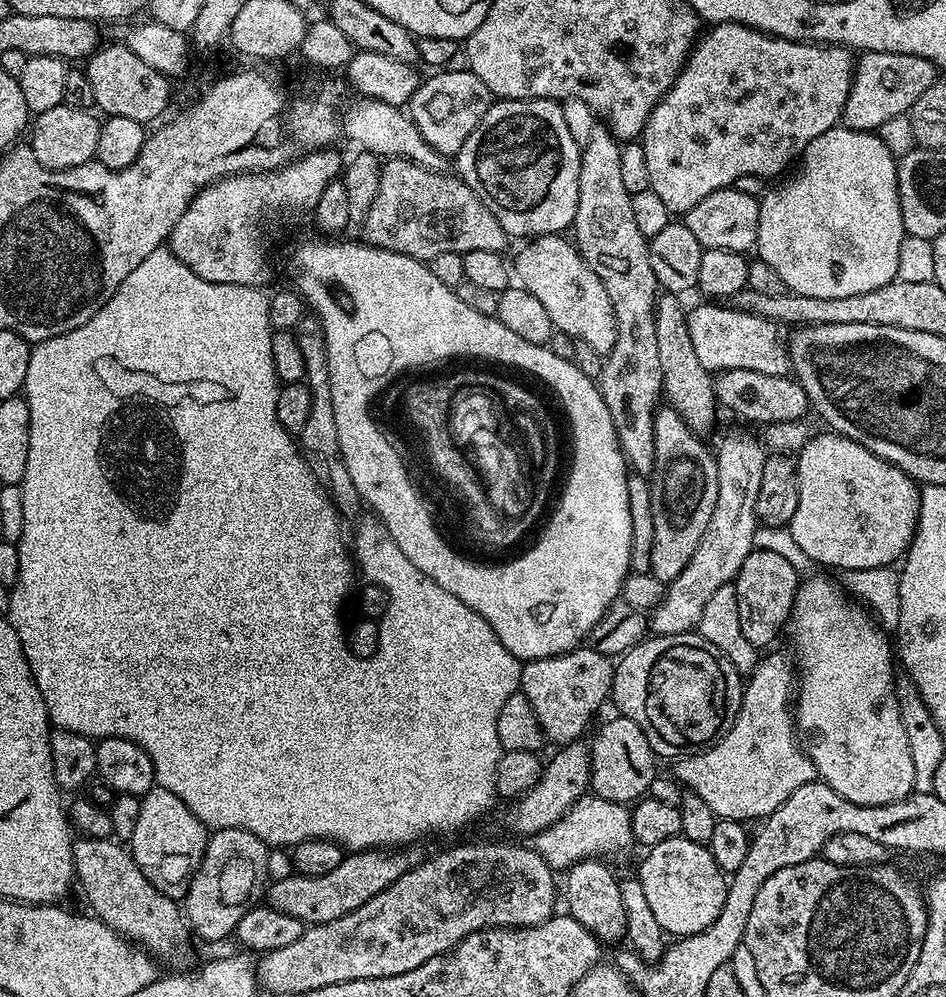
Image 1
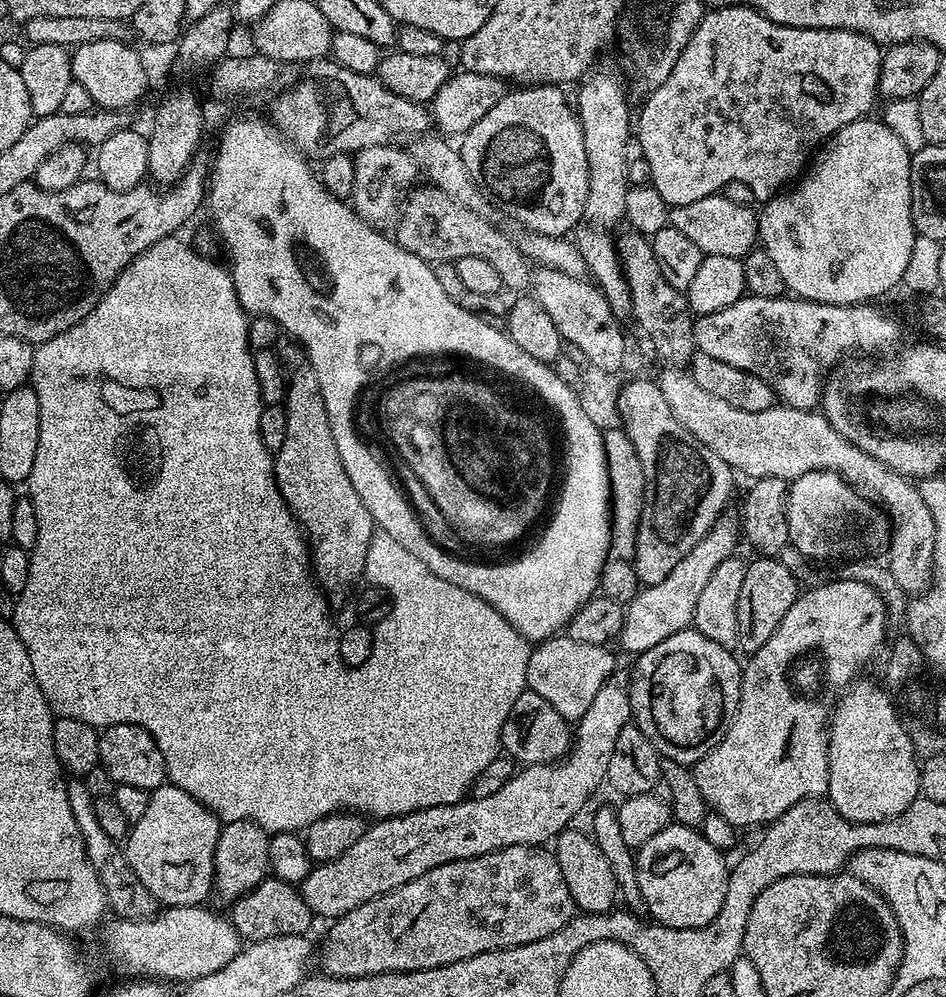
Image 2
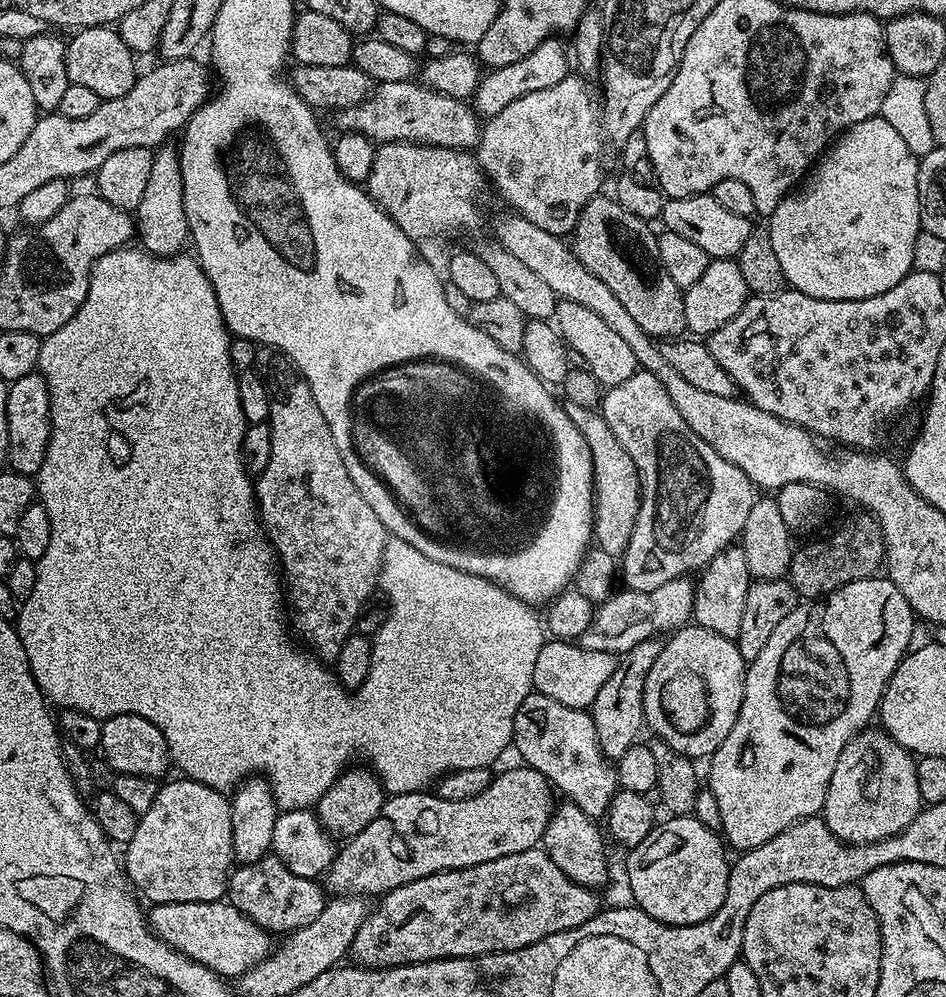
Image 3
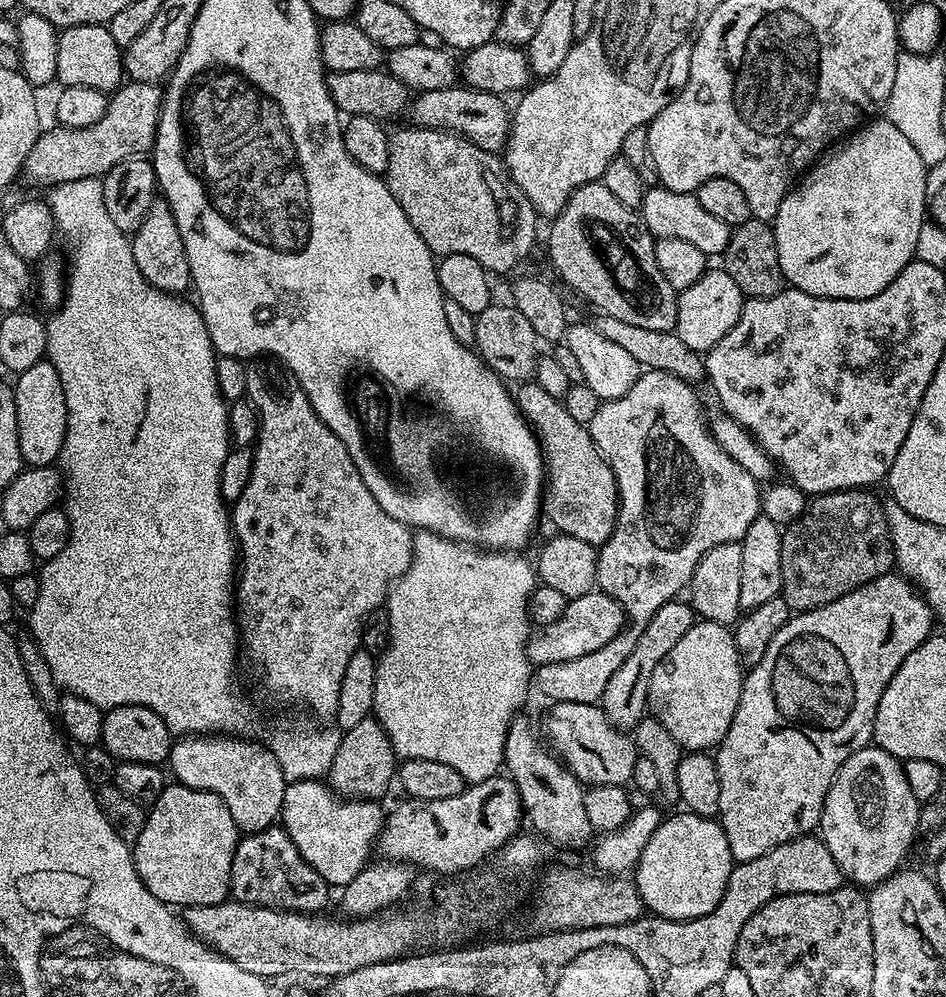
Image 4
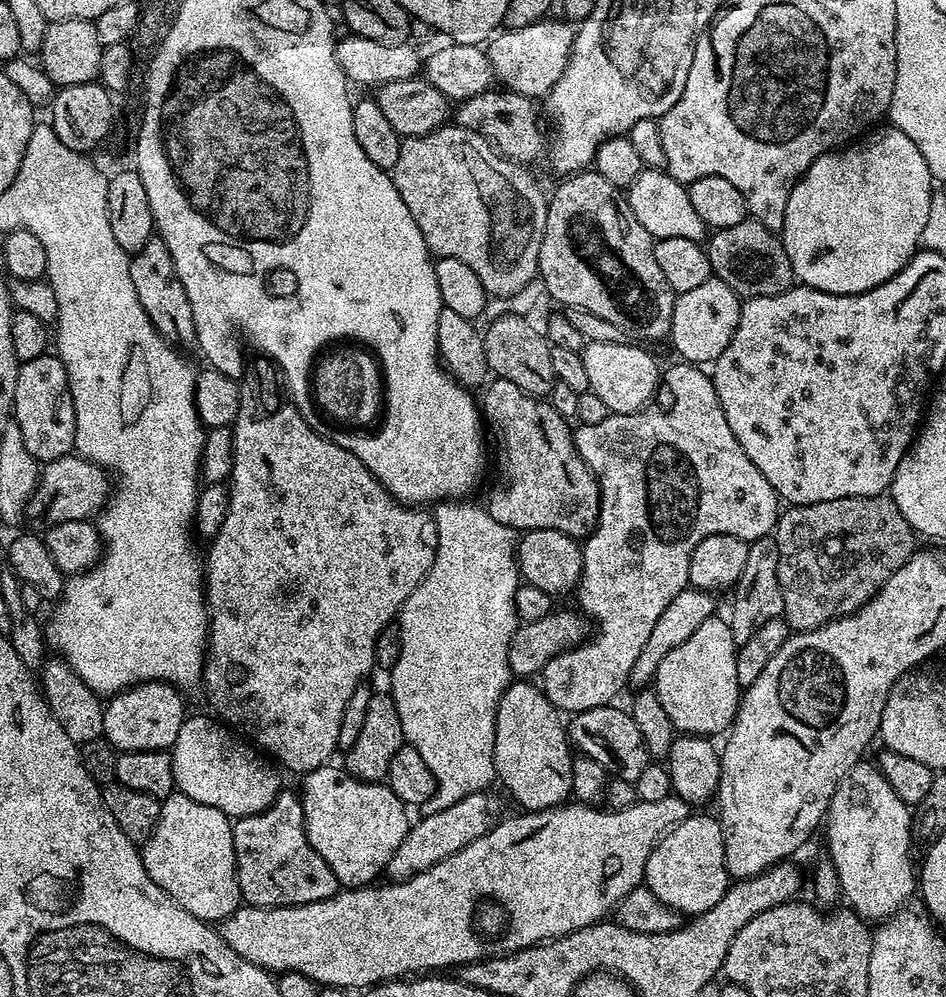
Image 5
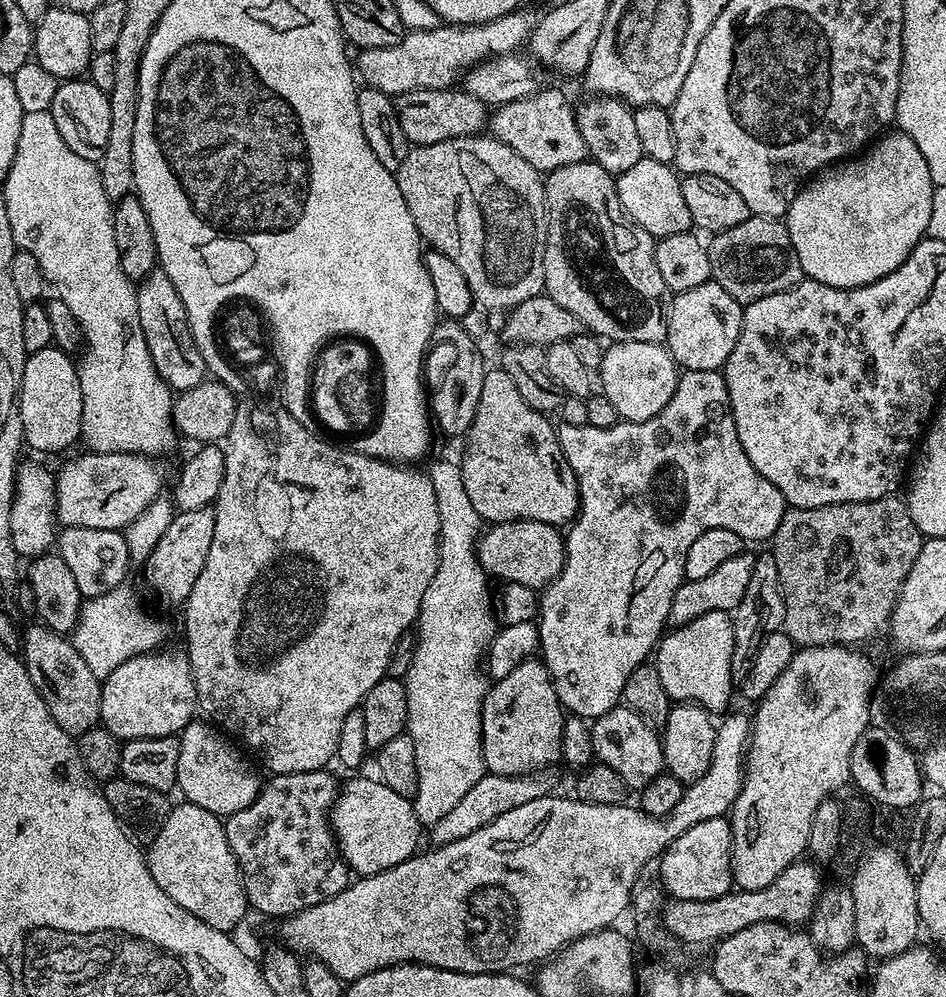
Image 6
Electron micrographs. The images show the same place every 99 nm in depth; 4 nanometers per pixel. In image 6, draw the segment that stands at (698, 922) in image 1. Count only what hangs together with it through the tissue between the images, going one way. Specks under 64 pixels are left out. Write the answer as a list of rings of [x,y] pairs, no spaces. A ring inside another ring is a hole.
[[[719,816],[718,818],[710,818],[710,822],[698,822],[698,826],[690,826],[690,830],[686,830],[686,834],[682,834],[673,844],[669,844],[663,856],[658,861],[660,867],[660,878],[663,889],[667,895],[673,900],[709,900],[710,898],[718,898],[724,896],[733,887],[732,882],[732,825],[725,817]]]

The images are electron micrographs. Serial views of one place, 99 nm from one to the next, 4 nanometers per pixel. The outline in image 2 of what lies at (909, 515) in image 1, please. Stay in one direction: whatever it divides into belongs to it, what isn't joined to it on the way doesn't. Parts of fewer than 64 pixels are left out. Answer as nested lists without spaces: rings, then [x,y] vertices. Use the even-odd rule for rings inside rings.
[[[811,472],[791,481],[788,490],[788,543],[809,561],[827,556],[857,555],[859,544],[883,549],[890,539],[890,521],[873,501],[865,499],[837,472]]]

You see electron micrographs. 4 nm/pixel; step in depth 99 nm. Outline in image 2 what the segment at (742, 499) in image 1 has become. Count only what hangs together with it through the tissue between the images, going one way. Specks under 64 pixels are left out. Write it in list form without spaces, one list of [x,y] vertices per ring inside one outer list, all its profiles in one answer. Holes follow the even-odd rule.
[[[728,519],[716,520],[714,526],[706,534],[706,538],[702,542],[698,542],[698,546],[694,546],[694,550],[690,550],[690,554],[686,554],[686,558],[682,558],[682,562],[678,562],[678,566],[674,566],[674,570],[670,570],[670,574],[666,574],[666,578],[662,578],[662,582],[641,587],[635,598],[627,604],[624,608],[624,621],[618,635],[618,643],[620,642],[626,651],[632,652],[631,654],[645,652],[650,650],[650,646],[658,646],[658,642],[666,642],[666,638],[670,638],[670,634],[678,634],[683,628],[691,625],[694,618],[694,606],[698,606],[698,598],[702,595],[702,589],[706,587],[710,574],[714,574],[714,570],[722,562],[726,562],[726,558],[734,555],[737,551],[736,543],[741,543],[742,529],[739,519]]]

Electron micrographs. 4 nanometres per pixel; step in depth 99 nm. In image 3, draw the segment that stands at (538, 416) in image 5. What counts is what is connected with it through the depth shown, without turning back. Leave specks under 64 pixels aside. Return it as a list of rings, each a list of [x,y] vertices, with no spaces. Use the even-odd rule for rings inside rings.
[[[567,405],[568,417],[578,428],[586,446],[592,455],[592,540],[595,547],[606,550],[606,554],[617,558],[623,557],[626,546],[630,546],[630,534],[634,534],[634,522],[638,518],[640,505],[640,475],[638,466],[634,466],[634,458],[626,454],[626,446],[614,438],[614,430],[606,426],[603,415],[595,408]]]

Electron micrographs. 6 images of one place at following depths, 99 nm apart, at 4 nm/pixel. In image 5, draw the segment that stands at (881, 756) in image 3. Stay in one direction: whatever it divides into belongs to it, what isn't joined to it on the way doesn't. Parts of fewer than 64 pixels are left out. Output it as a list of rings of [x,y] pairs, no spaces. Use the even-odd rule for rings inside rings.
[[[861,762],[852,767],[846,774],[846,778],[842,778],[842,782],[838,782],[838,790],[834,790],[834,798],[828,803],[828,814],[826,817],[826,828],[828,824],[828,854],[830,863],[834,866],[838,874],[838,888],[839,891],[844,891],[844,896],[847,903],[850,905],[853,912],[859,914],[866,922],[883,922],[889,916],[899,912],[901,908],[909,903],[908,900],[918,888],[918,876],[914,871],[914,864],[912,868],[912,848],[914,849],[914,841],[912,838],[912,812],[909,805],[902,802],[902,798],[898,798],[898,794],[894,794],[894,786],[890,786],[890,782],[886,782],[886,778],[880,773],[879,767],[875,763],[867,764]]]

